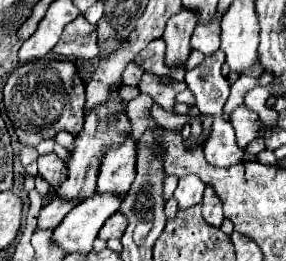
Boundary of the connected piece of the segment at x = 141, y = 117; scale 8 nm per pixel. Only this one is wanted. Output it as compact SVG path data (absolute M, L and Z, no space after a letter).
M143 93L127 103L127 115L131 119L131 127L133 127L133 137L135 139L141 137L141 131L145 131L147 127L155 125L155 121L149 117L151 105L153 105L153 99L149 95L143 95Z

